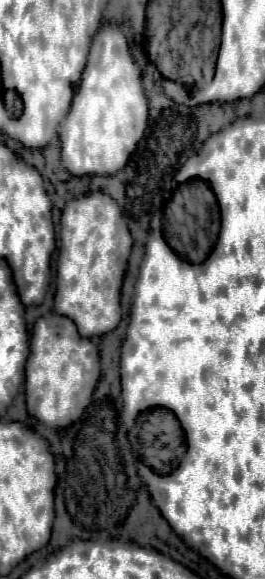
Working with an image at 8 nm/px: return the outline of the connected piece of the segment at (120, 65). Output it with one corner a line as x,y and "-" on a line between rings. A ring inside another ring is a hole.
107,25
95,37
73,105
65,115
59,141
61,165
69,175
113,175
121,171
147,125
147,99
141,87
141,71
129,53
127,39
119,27

